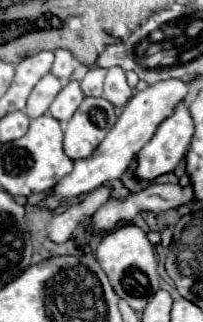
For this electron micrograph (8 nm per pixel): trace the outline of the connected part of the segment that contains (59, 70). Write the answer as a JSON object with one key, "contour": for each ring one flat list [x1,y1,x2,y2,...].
{"contour":[[57,49,57,51,55,51,55,63,53,63,51,73,53,73,55,77,67,81,67,79,71,77,73,69,75,69,75,57,73,57,69,51,65,51,65,49]]}

